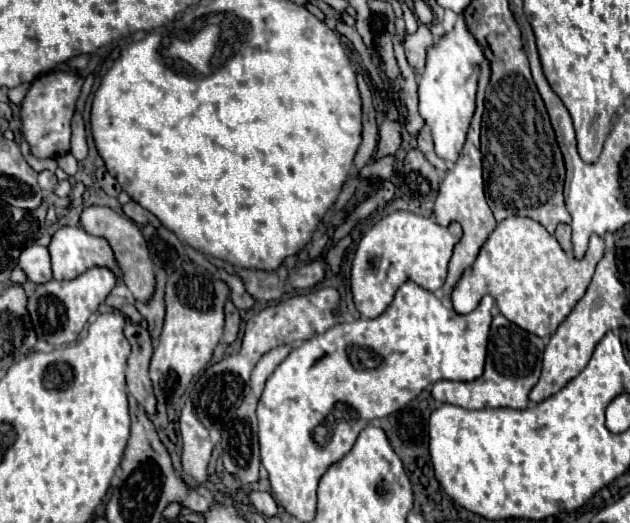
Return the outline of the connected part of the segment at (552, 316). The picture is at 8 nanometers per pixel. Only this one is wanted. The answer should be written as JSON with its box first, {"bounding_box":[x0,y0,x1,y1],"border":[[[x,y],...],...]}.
{"bounding_box":[451,216,605,338],"border":[[[521,216],[505,218],[483,244],[473,266],[467,268],[457,282],[451,294],[453,308],[459,314],[469,314],[479,306],[481,298],[489,294],[495,298],[507,320],[535,336],[549,338],[557,330],[557,324],[569,316],[573,304],[577,304],[577,300],[585,294],[585,288],[593,278],[593,268],[603,254],[605,240],[597,234],[591,236],[587,254],[577,260],[567,256],[557,238],[551,236],[539,222]]]}

